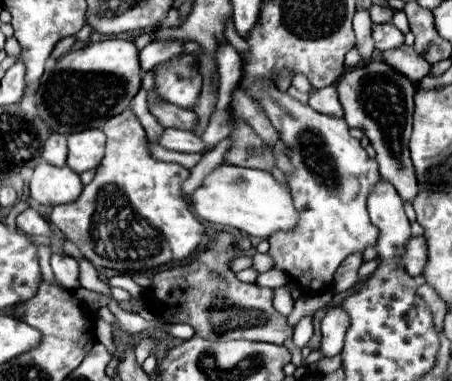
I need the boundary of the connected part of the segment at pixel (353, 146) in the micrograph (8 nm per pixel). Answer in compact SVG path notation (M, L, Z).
M265 82L253 84L251 94L263 104L273 128L287 146L285 154L293 164L293 172L287 172L285 180L301 214L293 232L275 232L269 238L273 268L283 270L305 292L323 292L331 286L337 266L351 252L375 246L377 228L369 220L367 196L381 180L377 162L367 156L359 140L349 136L343 118L319 114Z

